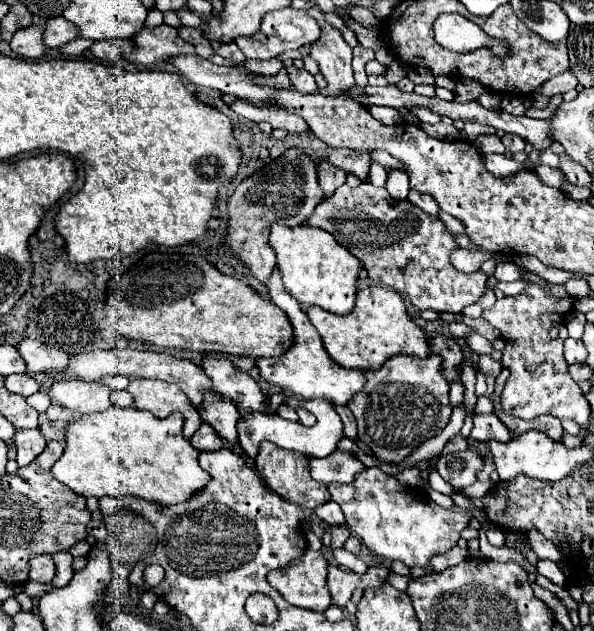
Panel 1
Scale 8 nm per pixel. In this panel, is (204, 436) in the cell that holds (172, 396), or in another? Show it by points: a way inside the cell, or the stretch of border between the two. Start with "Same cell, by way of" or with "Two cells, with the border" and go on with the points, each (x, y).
Two cells, with the border (190, 440), (193, 436), (193, 433), (197, 431), (197, 429), (201, 426), (201, 423), (204, 422)

